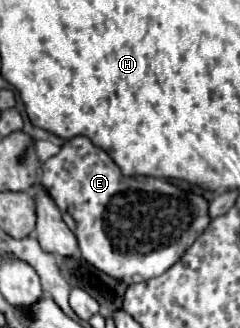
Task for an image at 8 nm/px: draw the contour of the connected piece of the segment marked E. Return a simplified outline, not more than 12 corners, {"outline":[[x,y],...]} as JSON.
{"outline":[[87,137],[43,163],[81,257],[123,283],[165,273],[207,201],[125,177]]}

